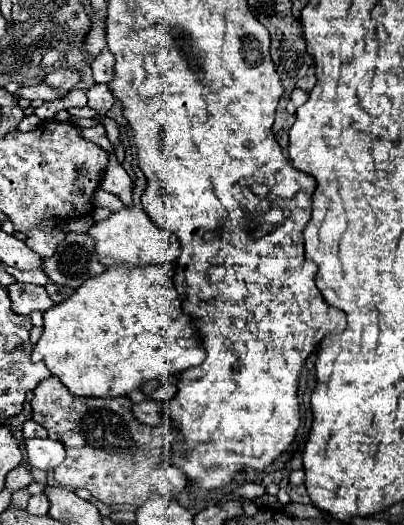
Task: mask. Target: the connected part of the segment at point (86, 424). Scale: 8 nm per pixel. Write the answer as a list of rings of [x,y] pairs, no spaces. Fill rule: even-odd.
[[[54,377],[42,381],[34,389],[34,399],[32,399],[34,421],[40,423],[48,431],[50,439],[64,443],[66,447],[64,463],[54,469],[54,479],[62,487],[88,489],[92,497],[100,499],[106,505],[130,503],[136,507],[140,507],[150,493],[178,497],[188,487],[188,477],[168,459],[172,443],[174,443],[174,429],[150,427],[150,425],[140,423],[130,413],[132,405],[134,403],[128,397],[126,399],[74,399]]]

